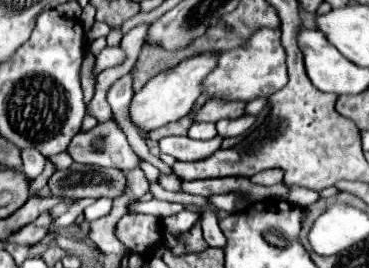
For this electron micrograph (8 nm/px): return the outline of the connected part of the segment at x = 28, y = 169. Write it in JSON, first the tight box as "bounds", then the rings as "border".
{"bounds":[22,149,48,181],"border":[[[24,149],[22,151],[22,161],[24,161],[22,171],[30,181],[36,179],[44,171],[44,167],[48,163],[48,159],[40,151],[34,151],[34,149]]]}

